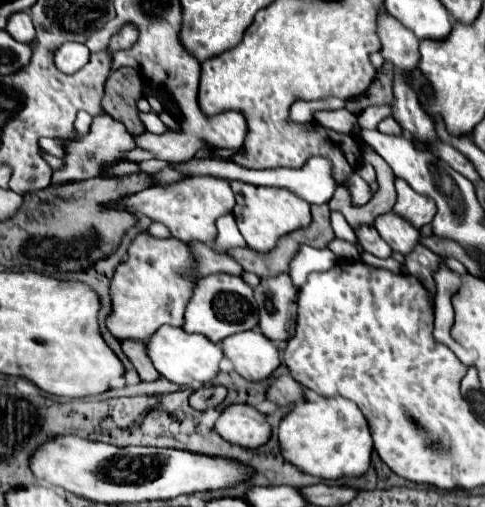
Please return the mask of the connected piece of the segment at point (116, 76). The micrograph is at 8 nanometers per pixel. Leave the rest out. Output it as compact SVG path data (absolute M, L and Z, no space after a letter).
M133 68L115 70L105 82L105 96L101 100L103 112L125 124L127 132L139 136L145 126L139 118L135 102L143 96L143 76Z

